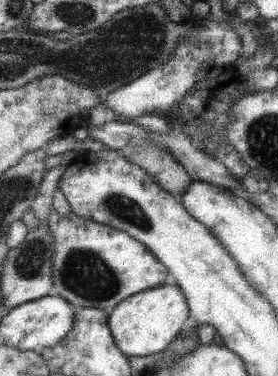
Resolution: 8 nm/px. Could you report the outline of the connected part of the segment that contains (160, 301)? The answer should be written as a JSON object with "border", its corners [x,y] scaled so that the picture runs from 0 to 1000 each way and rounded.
{"border":[[[590,753],[432,801],[388,838],[388,854],[421,928],[457,949],[511,952],[597,931],[640,899],[651,875],[673,867],[676,835],[655,771],[626,755]]]}

